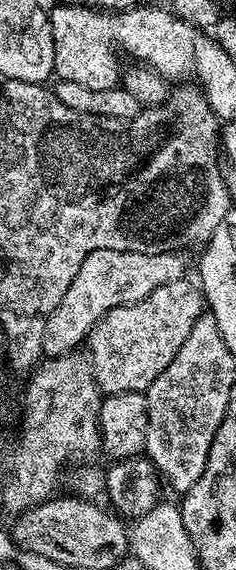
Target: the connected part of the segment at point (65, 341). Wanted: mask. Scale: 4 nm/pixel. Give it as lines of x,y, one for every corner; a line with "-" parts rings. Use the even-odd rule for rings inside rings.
97,250
80,264
80,272
76,272
76,280
68,284
68,292
64,292
64,300
56,304
56,312
48,316
48,324
44,324
44,344
42,345
43,355
47,359
61,359
62,355
77,351
85,343
90,329
102,319
105,314
112,312
117,306
127,306
130,302
139,302
148,296
148,292
156,292
160,284
175,282
187,272
186,262
181,253
172,254
137,254
136,252
116,252
115,250

